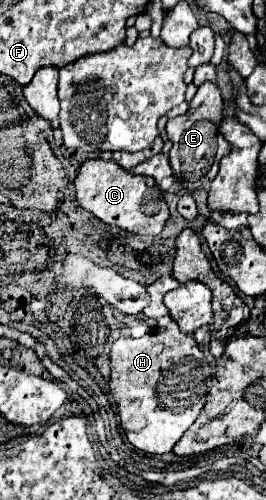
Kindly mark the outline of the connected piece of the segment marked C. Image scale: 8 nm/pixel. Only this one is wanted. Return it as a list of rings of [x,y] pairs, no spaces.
[[[103,159],[83,161],[75,177],[75,189],[77,201],[83,209],[91,211],[103,223],[115,225],[131,233],[155,237],[163,231],[163,225],[169,219],[169,209],[163,199],[161,187],[155,181],[151,181],[151,177],[135,177],[131,171],[123,169],[115,161]]]

